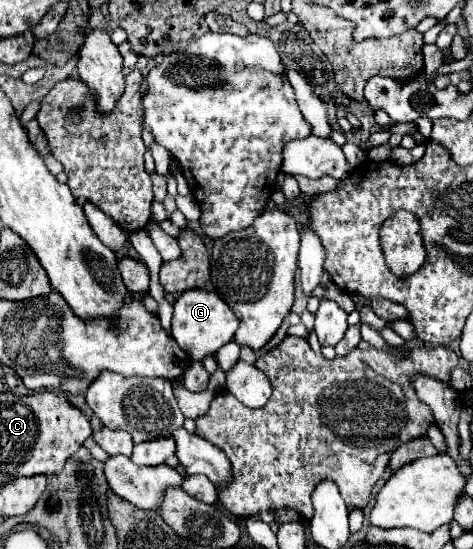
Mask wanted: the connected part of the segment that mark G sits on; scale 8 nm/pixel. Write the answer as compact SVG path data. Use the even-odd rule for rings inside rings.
M202 288L182 292L174 302L174 316L172 316L172 336L180 344L184 352L192 360L202 360L208 354L214 354L224 344L228 344L238 330L238 318L228 308L228 304L216 294Z

